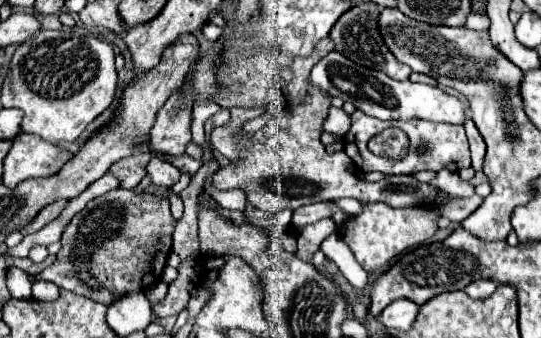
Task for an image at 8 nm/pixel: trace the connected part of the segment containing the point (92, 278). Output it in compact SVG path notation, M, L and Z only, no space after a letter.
M110 190L86 204L62 234L62 248L56 262L32 280L48 280L64 290L110 306L130 292L144 292L158 284L172 250L172 234L178 220L170 214L168 198Z

